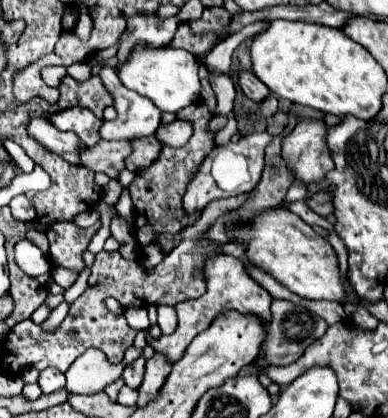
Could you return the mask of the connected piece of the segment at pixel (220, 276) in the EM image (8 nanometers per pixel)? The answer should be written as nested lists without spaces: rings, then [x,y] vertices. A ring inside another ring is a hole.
[[[222,253],[212,257],[212,261],[208,261],[208,265],[204,265],[204,281],[206,281],[206,293],[202,297],[174,305],[178,311],[178,329],[172,335],[162,335],[160,339],[150,341],[158,353],[164,353],[168,357],[168,363],[176,363],[184,355],[184,349],[188,347],[188,343],[200,331],[204,331],[214,321],[214,317],[218,313],[222,313],[224,309],[236,309],[242,313],[258,313],[262,319],[266,317],[270,321],[272,297],[264,287],[260,287],[250,277],[246,265],[240,259],[236,259],[232,255],[222,255]]]

